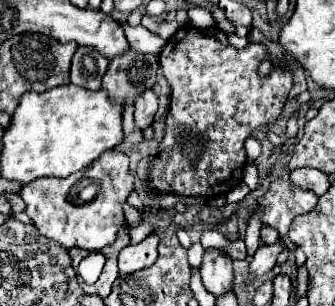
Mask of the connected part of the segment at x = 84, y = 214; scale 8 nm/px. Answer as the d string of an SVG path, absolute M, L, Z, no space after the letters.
M112 150L66 180L40 178L24 184L20 198L26 202L26 214L36 222L42 236L56 240L66 248L76 246L94 252L116 240L116 232L124 224L122 204L130 190L134 190L134 178L128 170L128 156Z

